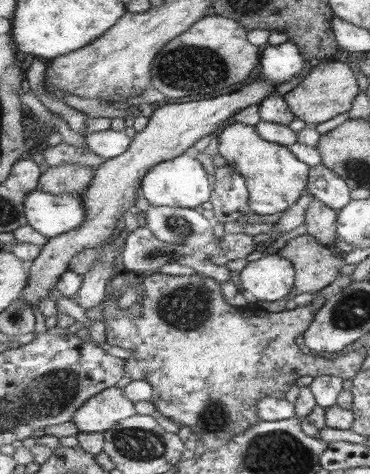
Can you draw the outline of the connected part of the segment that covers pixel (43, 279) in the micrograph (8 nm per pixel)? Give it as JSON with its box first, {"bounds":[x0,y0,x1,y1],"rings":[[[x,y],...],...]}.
{"bounds":[23,76,276,305],"rings":[[[262,76],[257,80],[205,100],[181,102],[181,104],[160,104],[152,115],[148,125],[133,138],[133,144],[125,154],[105,161],[95,172],[95,178],[83,195],[85,220],[80,227],[50,239],[42,248],[40,256],[28,265],[28,286],[23,297],[27,304],[38,305],[51,295],[64,274],[70,269],[73,258],[89,248],[101,247],[118,232],[123,212],[135,204],[142,191],[142,183],[149,172],[167,160],[174,160],[191,153],[203,138],[215,135],[219,128],[234,118],[241,110],[252,105],[259,105],[264,98],[274,94],[276,86]]]}

